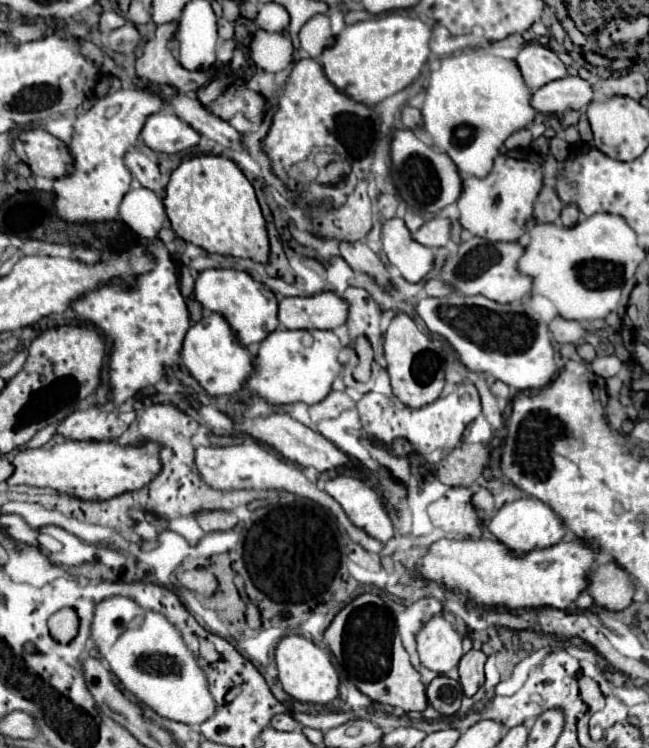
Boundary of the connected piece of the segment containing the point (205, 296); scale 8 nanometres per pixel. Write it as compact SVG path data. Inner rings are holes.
M202 270L194 282L194 298L202 308L226 318L242 346L262 342L278 328L278 298L274 292L240 270Z

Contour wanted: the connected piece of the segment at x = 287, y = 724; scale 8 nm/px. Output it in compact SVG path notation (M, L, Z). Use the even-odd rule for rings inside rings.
M278 714L278 716L272 718L270 726L274 730L280 730L280 732L290 732L290 730L296 730L298 728L298 722L290 714Z

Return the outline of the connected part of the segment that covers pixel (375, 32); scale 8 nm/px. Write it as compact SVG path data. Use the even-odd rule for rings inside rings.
M390 12L380 18L370 18L370 20L344 26L344 30L336 36L334 46L324 48L320 56L320 64L322 64L324 76L332 86L336 86L336 90L340 90L342 94L350 96L360 104L366 104L368 108L376 108L384 98L404 90L418 78L424 62L430 56L430 36L432 36L432 30L418 16Z

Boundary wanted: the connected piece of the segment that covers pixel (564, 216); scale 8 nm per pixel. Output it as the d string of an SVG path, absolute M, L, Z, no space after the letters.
M566 204L562 208L562 214L560 214L560 220L564 226L574 226L578 220L580 220L580 210L576 204Z

